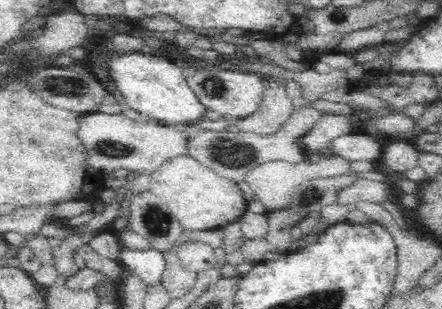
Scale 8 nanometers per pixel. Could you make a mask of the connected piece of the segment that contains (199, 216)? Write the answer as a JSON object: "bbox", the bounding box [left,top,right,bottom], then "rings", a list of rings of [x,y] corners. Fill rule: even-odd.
{"bbox":[148,154,248,230],"rings":[[[190,154],[168,159],[150,175],[148,188],[172,209],[181,226],[191,230],[208,230],[225,227],[238,221],[248,210],[247,201],[237,182],[220,176],[209,166],[204,166]]]}

